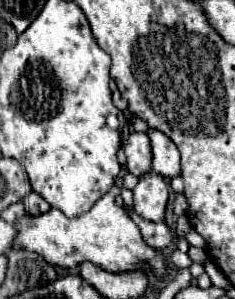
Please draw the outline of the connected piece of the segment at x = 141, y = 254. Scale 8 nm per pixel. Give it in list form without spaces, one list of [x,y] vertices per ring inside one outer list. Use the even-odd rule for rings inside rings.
[[[114,186],[108,194],[104,194],[90,212],[66,218],[60,210],[50,210],[42,216],[28,216],[24,214],[18,222],[18,236],[16,246],[40,254],[46,262],[62,268],[78,268],[82,262],[94,262],[96,266],[102,266],[102,270],[110,272],[122,272],[122,270],[146,270],[156,274],[158,278],[166,278],[170,274],[168,258],[148,246],[142,240],[140,228],[132,218],[124,212],[122,206],[116,206],[114,198],[120,194],[120,188]]]

